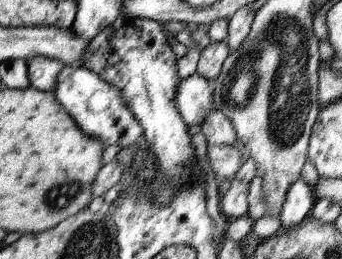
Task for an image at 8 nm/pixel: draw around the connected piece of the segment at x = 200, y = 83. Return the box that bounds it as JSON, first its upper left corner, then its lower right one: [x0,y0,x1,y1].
[178,73,214,130]

